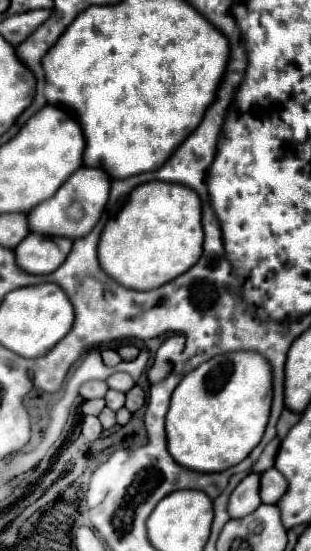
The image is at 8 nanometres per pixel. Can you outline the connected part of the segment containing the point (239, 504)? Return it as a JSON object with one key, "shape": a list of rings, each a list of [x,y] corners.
{"shape":[[[250,473],[238,483],[228,503],[228,513],[232,519],[250,515],[262,503],[258,495],[258,487],[260,487],[260,473]]]}

